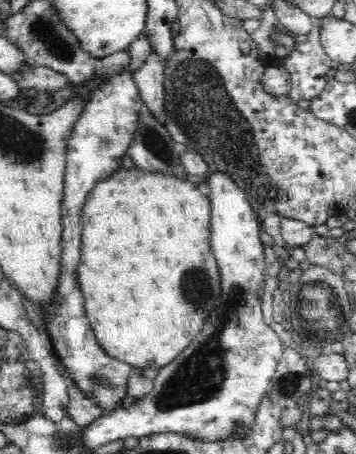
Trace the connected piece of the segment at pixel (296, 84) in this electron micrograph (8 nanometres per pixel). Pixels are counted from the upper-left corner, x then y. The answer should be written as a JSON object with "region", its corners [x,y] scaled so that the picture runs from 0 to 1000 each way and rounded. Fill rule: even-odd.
{"region":[[[882,40],[879,48],[868,88],[857,97],[831,97],[792,132],[792,152],[817,167],[817,192],[803,209],[829,225],[885,216],[919,187],[919,161],[941,145],[902,99],[896,66],[907,42]]]}

